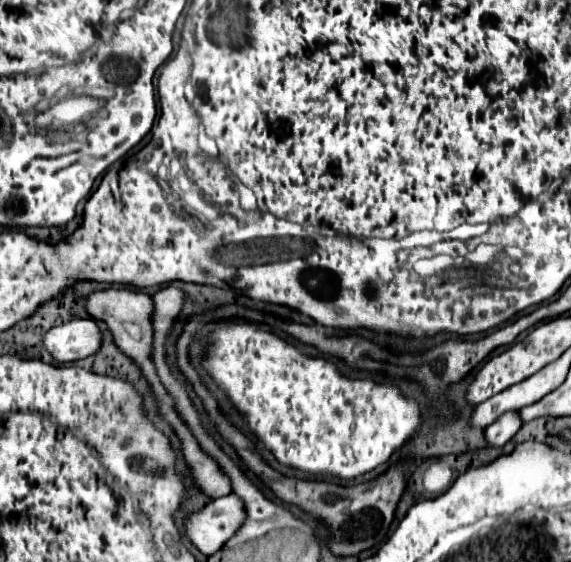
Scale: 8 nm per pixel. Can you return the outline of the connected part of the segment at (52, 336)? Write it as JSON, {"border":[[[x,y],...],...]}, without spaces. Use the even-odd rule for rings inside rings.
{"border":[[[72,320],[48,330],[44,346],[56,362],[74,362],[100,348],[100,328],[94,320]]]}

